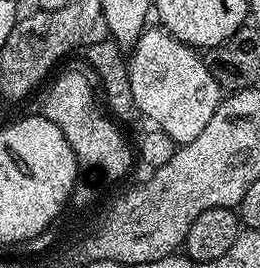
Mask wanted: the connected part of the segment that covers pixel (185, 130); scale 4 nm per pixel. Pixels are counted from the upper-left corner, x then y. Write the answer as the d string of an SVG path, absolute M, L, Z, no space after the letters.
M160 27L146 28L127 60L131 95L135 95L138 114L171 135L178 146L196 139L203 127L207 127L211 115L215 115L223 96L221 85L211 75L208 60L193 46L175 39Z

